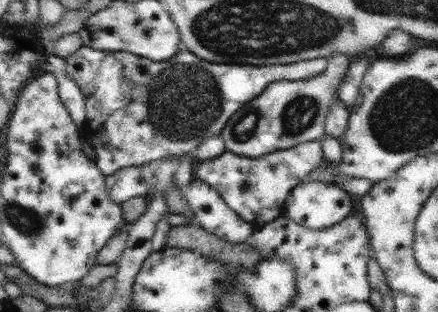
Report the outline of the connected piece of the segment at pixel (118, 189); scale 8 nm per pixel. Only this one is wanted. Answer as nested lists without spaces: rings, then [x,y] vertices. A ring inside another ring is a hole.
[[[141,165],[141,167],[125,167],[123,171],[117,171],[111,177],[105,177],[105,187],[107,195],[113,203],[121,205],[129,199],[135,197],[145,197],[149,195],[149,187],[153,183],[155,165]]]

